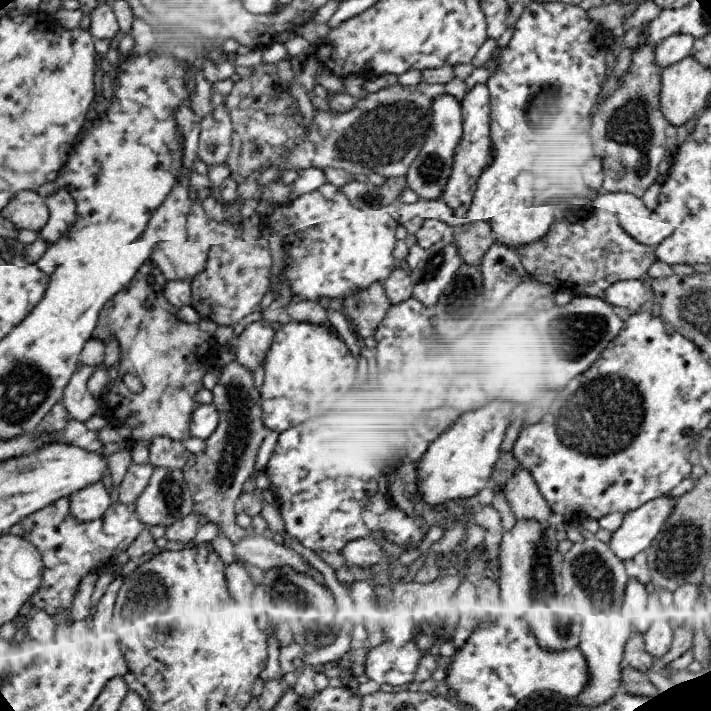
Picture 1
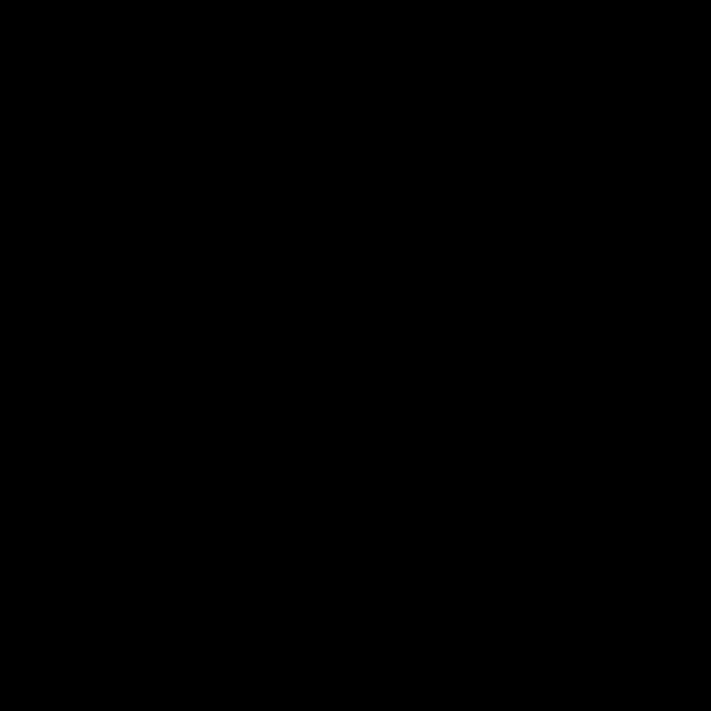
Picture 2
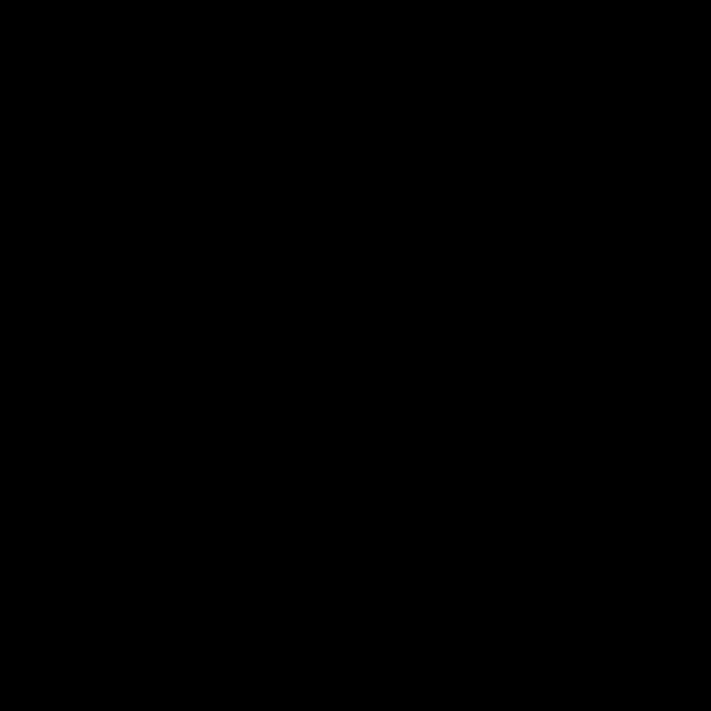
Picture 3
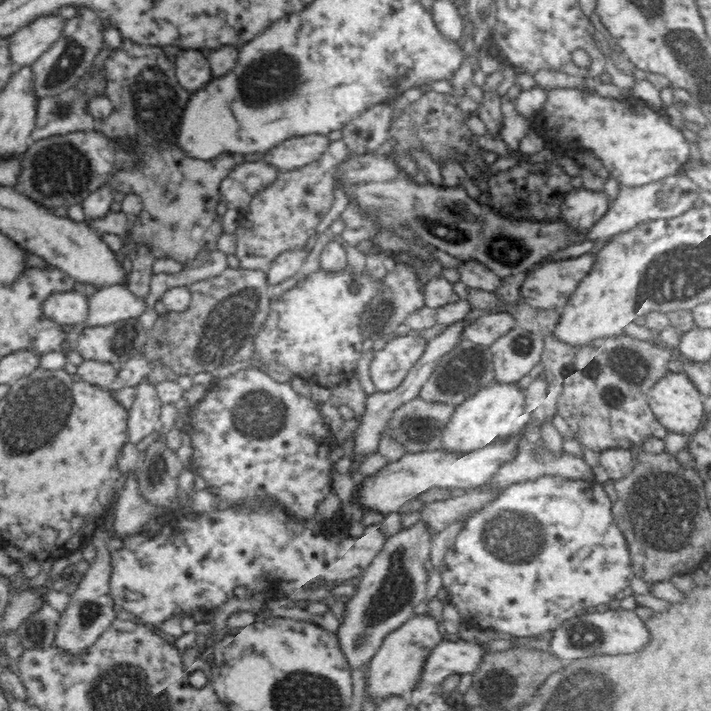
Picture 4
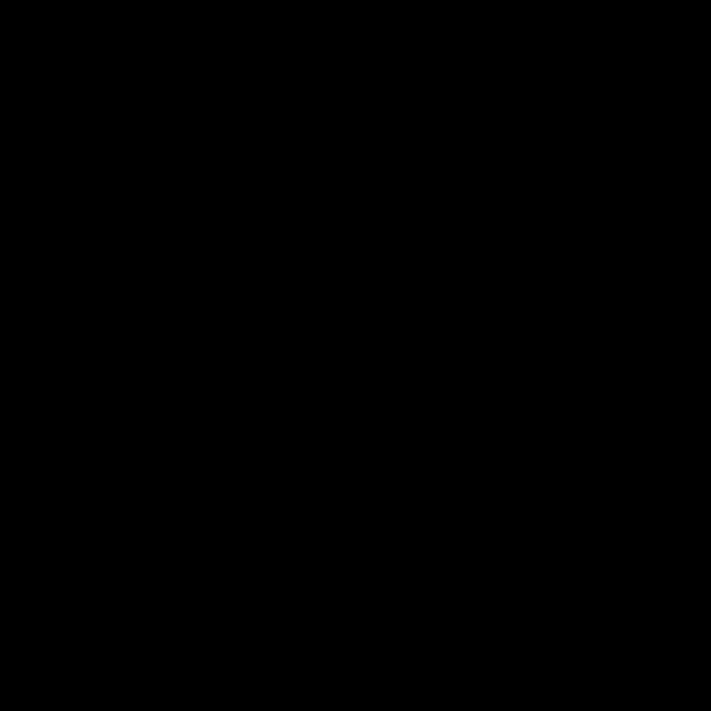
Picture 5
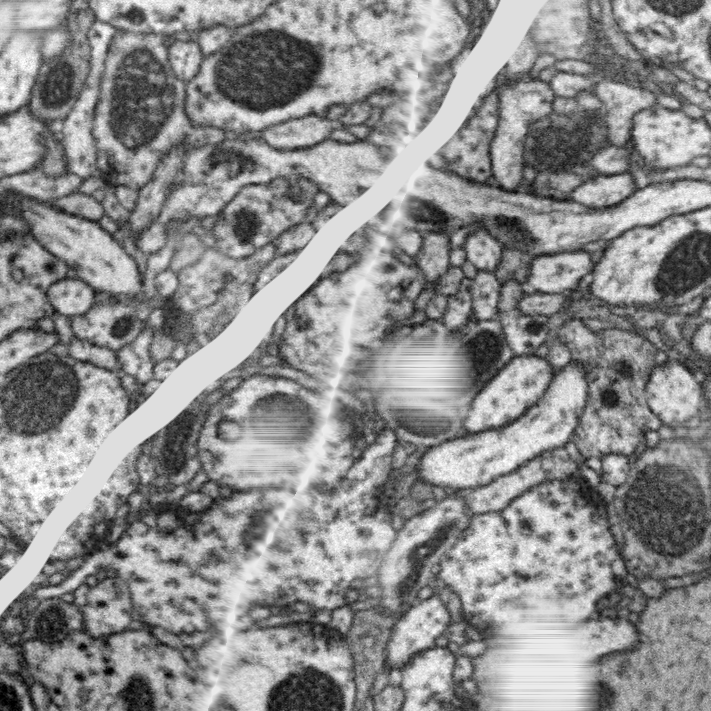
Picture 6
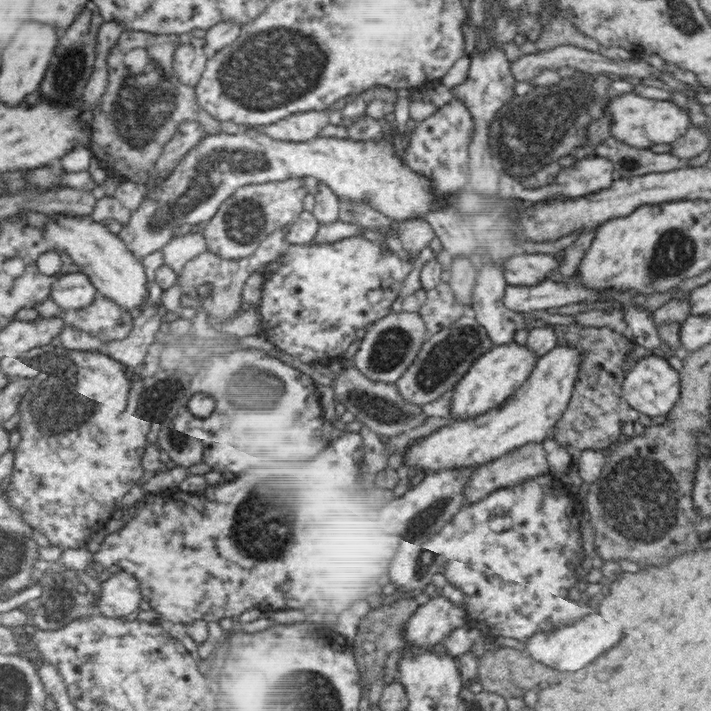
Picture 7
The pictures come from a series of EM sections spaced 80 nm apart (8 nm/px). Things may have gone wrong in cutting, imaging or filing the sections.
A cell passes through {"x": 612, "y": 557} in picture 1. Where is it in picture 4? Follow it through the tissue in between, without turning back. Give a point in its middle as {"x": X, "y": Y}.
{"x": 398, "y": 666}

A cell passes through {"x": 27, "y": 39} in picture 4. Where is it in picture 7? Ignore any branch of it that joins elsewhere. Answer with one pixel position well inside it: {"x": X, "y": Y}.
{"x": 57, "y": 6}

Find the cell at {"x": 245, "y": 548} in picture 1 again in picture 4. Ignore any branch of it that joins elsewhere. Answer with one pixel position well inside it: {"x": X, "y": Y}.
{"x": 144, "y": 415}

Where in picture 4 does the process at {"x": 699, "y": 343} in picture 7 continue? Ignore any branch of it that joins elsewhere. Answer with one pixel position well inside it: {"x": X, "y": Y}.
{"x": 696, "y": 345}

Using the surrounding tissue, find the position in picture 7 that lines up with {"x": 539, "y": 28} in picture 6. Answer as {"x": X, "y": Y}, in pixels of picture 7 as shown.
{"x": 507, "y": 16}

